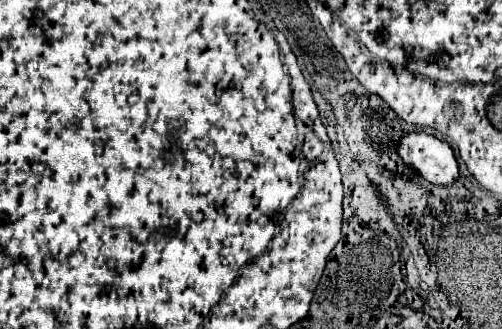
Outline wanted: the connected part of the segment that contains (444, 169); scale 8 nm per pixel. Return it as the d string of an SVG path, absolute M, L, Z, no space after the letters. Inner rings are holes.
M405 133L397 153L419 177L435 185L451 185L459 177L459 165L447 141L427 133Z

